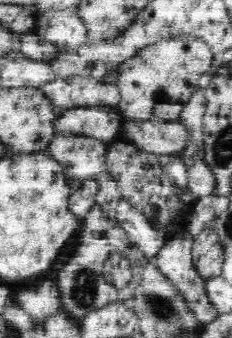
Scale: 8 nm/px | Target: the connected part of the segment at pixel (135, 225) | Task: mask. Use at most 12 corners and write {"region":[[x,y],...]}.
{"region":[[123,200],[120,228],[127,241],[151,262],[164,239],[146,224],[138,210]]}

